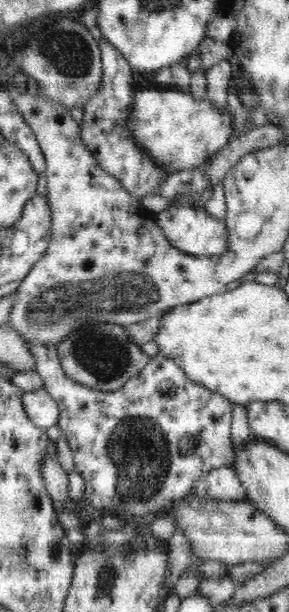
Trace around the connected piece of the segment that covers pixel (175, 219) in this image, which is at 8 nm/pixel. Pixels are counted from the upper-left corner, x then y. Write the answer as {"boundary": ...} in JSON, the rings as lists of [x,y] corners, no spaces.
{"boundary":[[[169,206],[163,211],[152,215],[157,226],[163,229],[167,240],[181,252],[196,256],[223,255],[227,251],[227,226],[225,222],[213,217],[202,207]]]}

